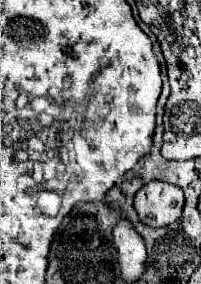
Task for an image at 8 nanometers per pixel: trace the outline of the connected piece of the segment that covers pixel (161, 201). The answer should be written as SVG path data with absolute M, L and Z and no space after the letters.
M152 180L138 190L134 208L144 224L160 228L180 218L184 208L184 192L176 184Z

